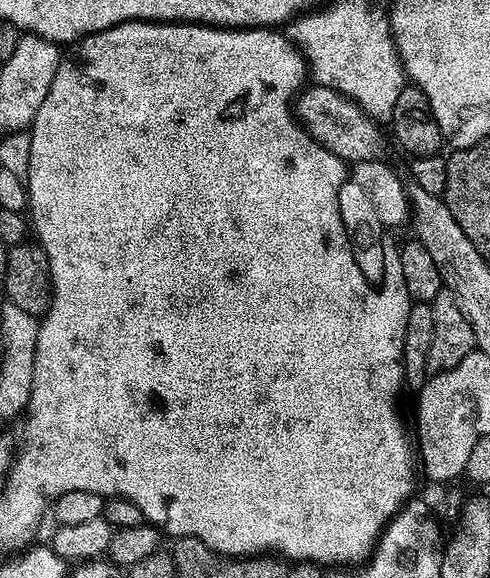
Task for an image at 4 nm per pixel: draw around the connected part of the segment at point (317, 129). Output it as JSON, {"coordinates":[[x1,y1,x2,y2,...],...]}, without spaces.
{"coordinates":[[319,85,305,86,295,100,294,111,313,141,344,160,345,164,355,165,385,158,384,150,390,144,385,128,383,131,380,128,383,126,377,120,372,119,358,103,342,93]]}

